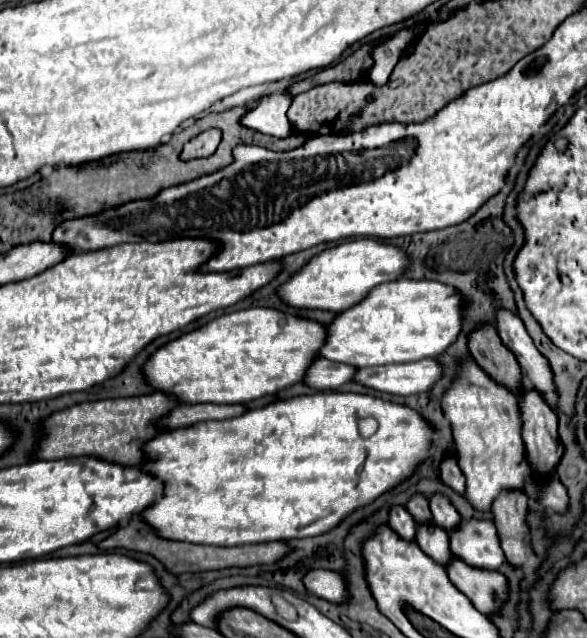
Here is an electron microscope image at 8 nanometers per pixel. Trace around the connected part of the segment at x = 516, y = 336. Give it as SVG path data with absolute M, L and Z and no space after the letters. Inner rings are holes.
M499 310L499 314L495 314L495 318L497 318L497 332L499 332L503 344L515 354L515 358L523 370L525 386L539 390L543 394L543 398L549 402L549 406L555 408L559 398L555 394L549 362L531 342L531 336L527 334L521 318L517 314L511 314L511 310Z

